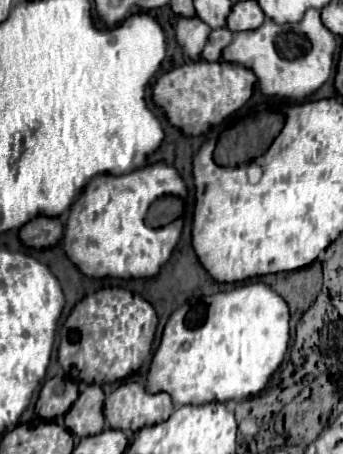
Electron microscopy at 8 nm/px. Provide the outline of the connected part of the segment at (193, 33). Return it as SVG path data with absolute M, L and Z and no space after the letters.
M197 16L195 18L179 18L177 28L175 28L177 42L191 60L199 60L201 50L207 44L209 32L211 32L211 28Z

